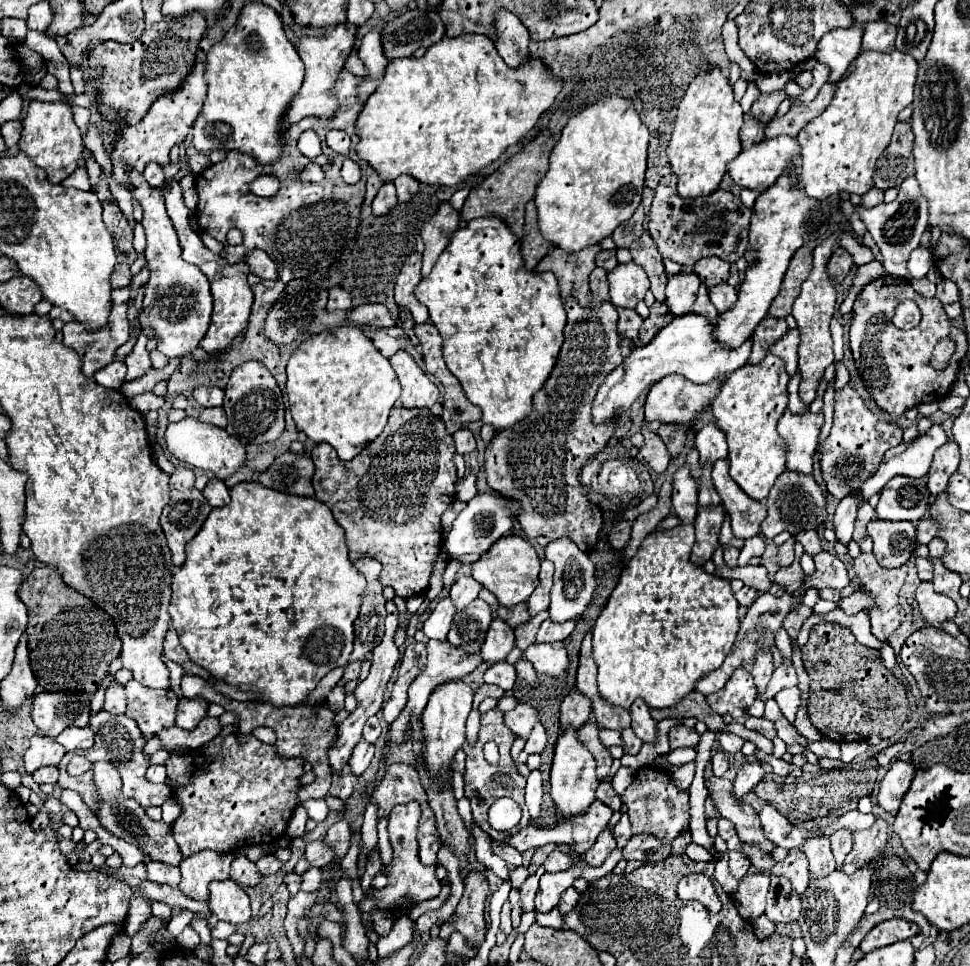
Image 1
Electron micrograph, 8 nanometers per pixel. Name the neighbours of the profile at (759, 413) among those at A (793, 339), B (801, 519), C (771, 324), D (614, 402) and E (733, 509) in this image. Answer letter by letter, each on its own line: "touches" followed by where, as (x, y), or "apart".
A: touches (783, 361)
B: touches (773, 484)
C: touches (759, 361)
D: touches (738, 368)
E: touches (738, 484)

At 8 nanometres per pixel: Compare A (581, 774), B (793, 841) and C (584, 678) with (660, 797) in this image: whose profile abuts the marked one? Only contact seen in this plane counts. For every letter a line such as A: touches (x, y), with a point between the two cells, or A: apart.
A: apart
B: apart
C: apart

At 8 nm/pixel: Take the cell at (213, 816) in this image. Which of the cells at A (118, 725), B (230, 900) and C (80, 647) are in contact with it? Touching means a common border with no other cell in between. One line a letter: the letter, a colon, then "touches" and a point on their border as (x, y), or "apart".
A: touches (169, 788)
B: apart
C: apart

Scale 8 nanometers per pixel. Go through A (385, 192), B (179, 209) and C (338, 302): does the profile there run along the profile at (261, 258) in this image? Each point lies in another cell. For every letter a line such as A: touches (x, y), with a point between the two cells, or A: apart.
A: apart
B: touches (246, 265)
C: apart

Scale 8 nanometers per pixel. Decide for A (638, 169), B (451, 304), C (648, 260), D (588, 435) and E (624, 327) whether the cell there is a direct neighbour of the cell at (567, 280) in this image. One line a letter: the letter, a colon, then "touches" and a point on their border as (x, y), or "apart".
A: touches (573, 250)
B: touches (555, 278)
C: apart
D: touches (577, 300)
E: apart

